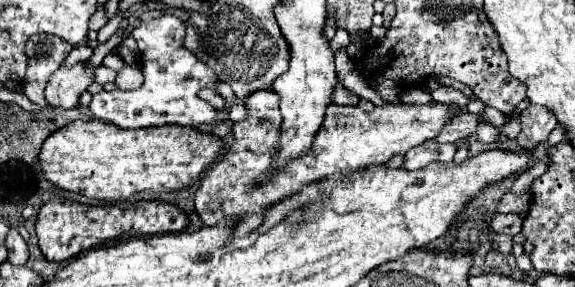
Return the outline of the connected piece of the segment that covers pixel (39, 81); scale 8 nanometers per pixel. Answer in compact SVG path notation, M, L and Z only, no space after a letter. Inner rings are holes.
M48 35L30 37L26 45L30 65L24 77L24 95L40 109L48 109L48 103L44 99L46 81L50 81L50 73L54 73L60 67L70 49L72 45L64 43L58 37Z

